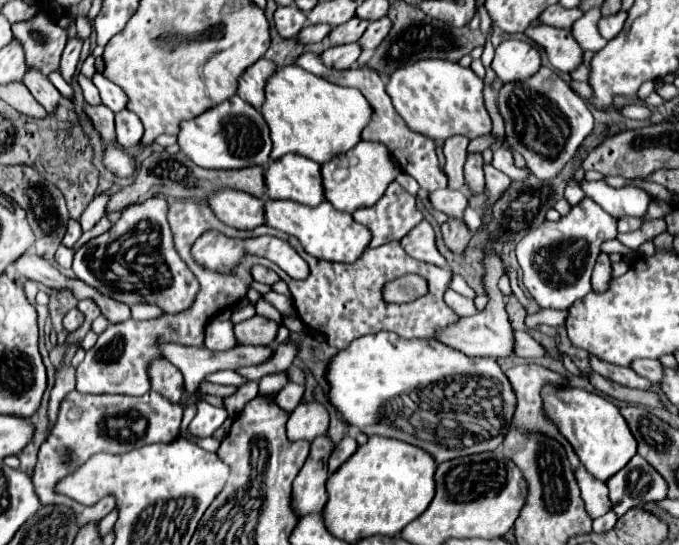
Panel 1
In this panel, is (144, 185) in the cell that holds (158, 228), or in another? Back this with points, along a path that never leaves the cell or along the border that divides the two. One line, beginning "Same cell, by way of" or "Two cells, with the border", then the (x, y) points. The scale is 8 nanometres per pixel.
Two cells, with the border (121, 212), (124, 212), (126, 207), (144, 203), (144, 201), (155, 196), (161, 195), (169, 200)

